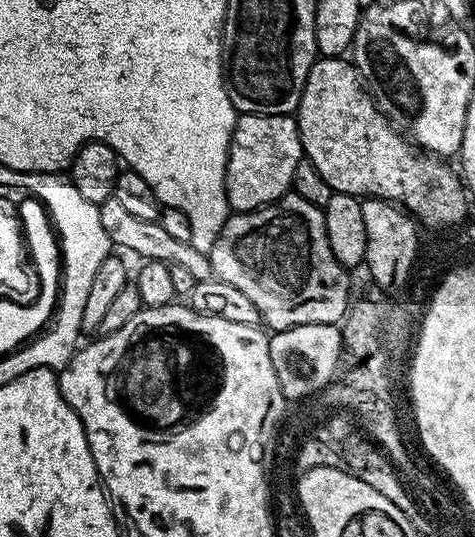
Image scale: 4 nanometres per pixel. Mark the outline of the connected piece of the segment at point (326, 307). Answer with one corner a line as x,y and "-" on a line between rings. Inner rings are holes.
287,192
278,201
261,206
259,210
231,213
209,256
214,278
244,292
259,310
261,321
271,331
288,330
297,325
338,324
346,317
351,305
351,275
347,267
342,266
336,256
332,256
326,215
296,193

